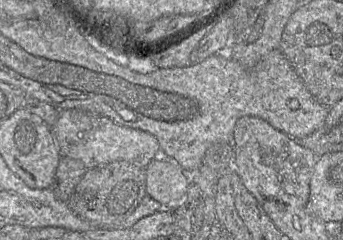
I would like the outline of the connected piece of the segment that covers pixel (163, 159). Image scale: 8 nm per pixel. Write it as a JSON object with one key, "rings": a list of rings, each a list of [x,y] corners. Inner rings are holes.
{"rings":[[[159,149],[145,169],[146,194],[170,211],[175,211],[185,202],[190,176],[176,160]]]}

